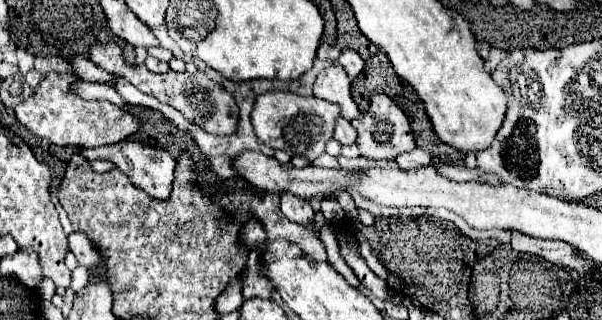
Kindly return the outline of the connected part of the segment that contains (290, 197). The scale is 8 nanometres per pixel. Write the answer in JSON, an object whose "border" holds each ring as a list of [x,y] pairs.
{"border":[[[280,192],[278,196],[280,196],[280,210],[288,220],[310,226],[312,218],[314,218],[314,210],[306,200],[302,200],[294,194],[288,194],[288,192]]]}

